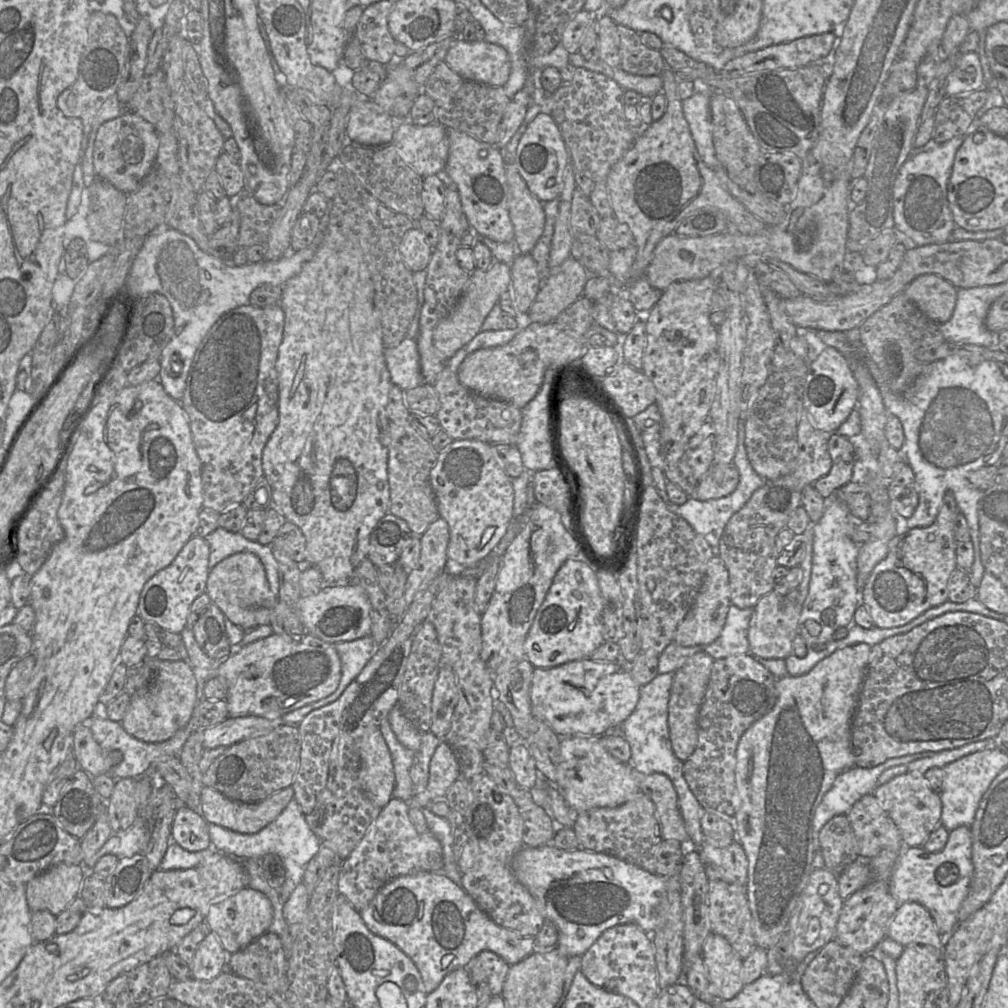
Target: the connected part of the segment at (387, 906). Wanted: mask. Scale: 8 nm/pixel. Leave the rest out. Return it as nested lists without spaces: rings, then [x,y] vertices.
[[[420,872],[394,878],[380,888],[359,913],[366,927],[374,935],[390,941],[413,961],[420,972],[427,994],[434,991],[448,973],[465,968],[482,951],[495,953],[511,966],[536,949],[535,937],[522,936],[497,925],[461,885],[451,881],[443,872]]]

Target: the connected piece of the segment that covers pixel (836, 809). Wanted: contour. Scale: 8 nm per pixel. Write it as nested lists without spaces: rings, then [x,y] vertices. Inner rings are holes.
[[[934,751],[896,757],[875,767],[855,766],[840,774],[831,789],[826,792],[813,818],[813,838],[818,837],[823,826],[833,817],[847,814],[853,805],[867,794],[874,793],[880,774],[887,768],[933,756]]]

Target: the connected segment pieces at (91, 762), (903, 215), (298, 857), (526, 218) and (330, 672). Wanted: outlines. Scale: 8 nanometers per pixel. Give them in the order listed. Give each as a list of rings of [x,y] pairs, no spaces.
[[[83,723],[77,725],[74,730],[72,750],[79,768],[91,777],[108,775],[123,758],[119,750],[107,751],[101,748],[91,729]]]
[[[975,117],[966,133],[944,143],[936,144],[931,139],[923,148],[912,151],[898,172],[893,185],[894,227],[909,236],[918,246],[951,240],[956,224],[948,203],[948,182],[955,154],[966,136],[985,129],[977,127],[977,123]]]
[[[294,798],[275,820],[257,833],[237,833],[212,823],[208,823],[208,827],[211,847],[220,853],[237,859],[259,858],[266,854],[277,854],[282,859],[286,870],[286,879],[279,895],[283,903],[288,900],[297,885],[303,883],[306,866],[321,845],[320,839],[310,829],[300,805]]]
[[[513,161],[505,165],[511,201],[509,216],[514,229],[514,244],[520,254],[532,251],[545,225],[544,204],[531,193]]]
[[[273,633],[246,646],[234,648],[234,651],[219,663],[216,676],[223,679],[228,688],[226,701],[229,717],[259,716],[274,720],[334,693],[340,683],[341,670],[341,659],[334,644],[309,633],[305,634],[301,641]]]

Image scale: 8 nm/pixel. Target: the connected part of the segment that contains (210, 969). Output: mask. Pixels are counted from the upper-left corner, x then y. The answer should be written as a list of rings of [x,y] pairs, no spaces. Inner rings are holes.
[[[210,932],[197,947],[189,965],[192,977],[195,980],[210,981],[227,970],[229,957],[217,936]]]

